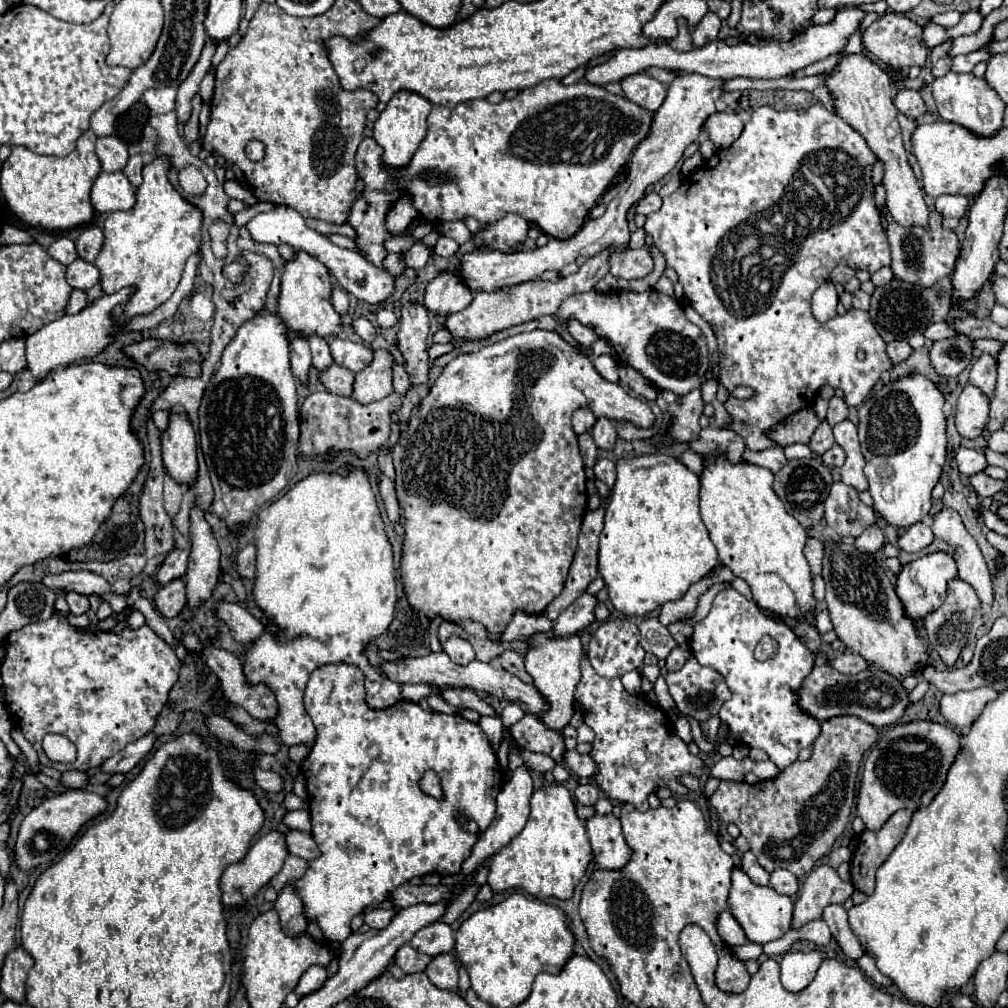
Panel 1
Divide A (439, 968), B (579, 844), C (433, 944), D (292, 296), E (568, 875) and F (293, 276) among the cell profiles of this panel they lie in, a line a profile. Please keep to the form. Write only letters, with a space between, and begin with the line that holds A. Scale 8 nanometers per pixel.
A
B E
C
D F

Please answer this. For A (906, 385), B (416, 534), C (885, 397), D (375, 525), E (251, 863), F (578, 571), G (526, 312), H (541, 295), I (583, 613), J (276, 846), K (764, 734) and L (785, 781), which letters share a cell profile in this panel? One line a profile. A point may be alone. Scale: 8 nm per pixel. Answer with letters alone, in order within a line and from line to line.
A C
B
D
E J
F
G H
I
K
L

